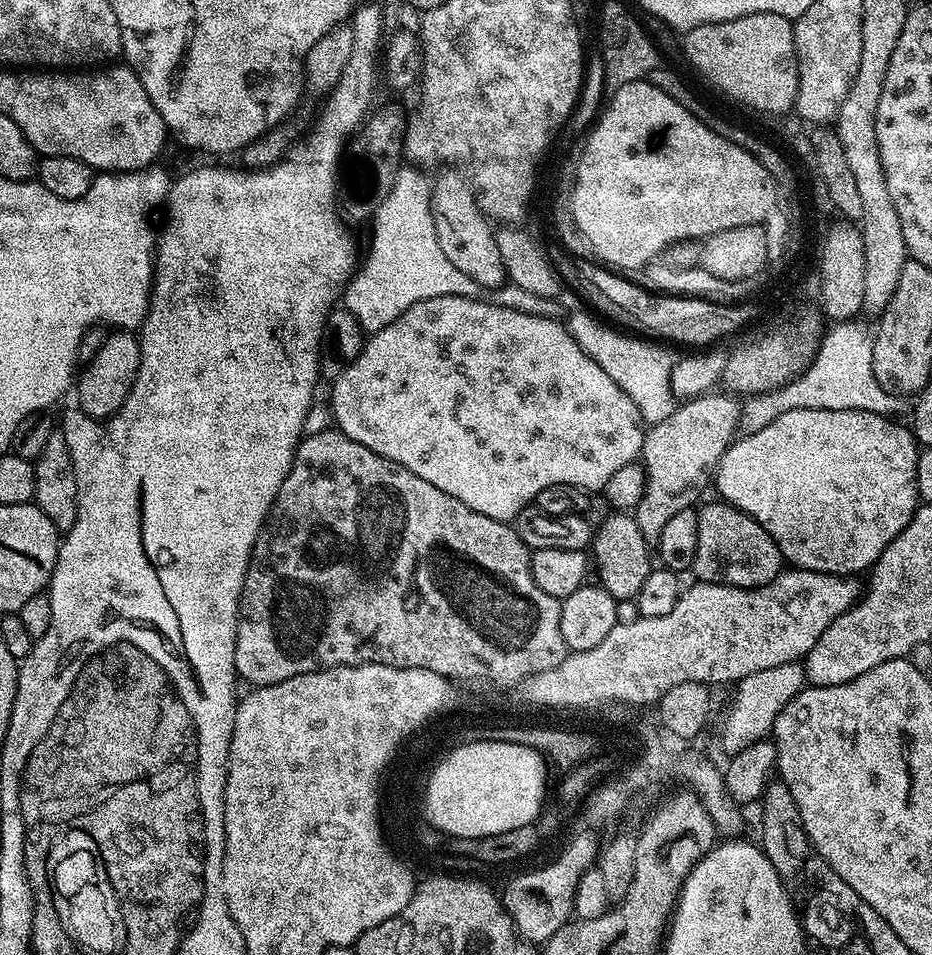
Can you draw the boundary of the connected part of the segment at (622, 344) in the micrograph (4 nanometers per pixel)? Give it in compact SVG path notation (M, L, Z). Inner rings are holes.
M591 311L576 312L566 327L584 353L594 360L630 396L630 402L638 406L640 419L645 425L651 426L662 422L662 418L670 418L670 414L678 406L678 401L672 394L672 366L674 355L663 343L651 339L638 338L635 335L623 336L623 331L601 322ZM610 327L610 328L607 328ZM618 331L618 332L615 332Z

